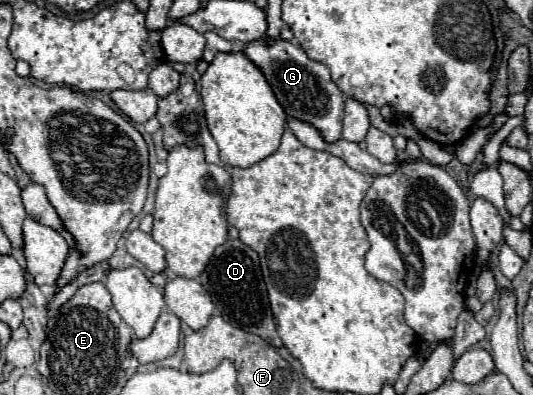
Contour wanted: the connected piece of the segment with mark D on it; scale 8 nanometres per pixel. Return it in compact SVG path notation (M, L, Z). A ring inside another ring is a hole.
M230 239L226 243L222 243L220 247L216 247L210 263L206 265L204 273L200 275L200 283L210 293L216 309L220 311L220 315L226 321L230 321L230 325L234 325L246 333L254 333L274 347L282 345L282 341L276 333L276 327L274 327L274 317L272 317L270 305L268 305L268 295L266 295L266 285L262 281L258 255L250 247L246 247L238 239L234 239L234 241Z

